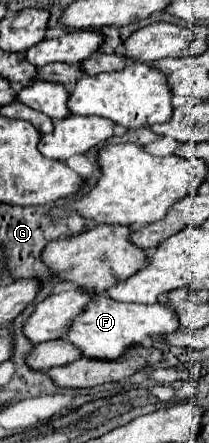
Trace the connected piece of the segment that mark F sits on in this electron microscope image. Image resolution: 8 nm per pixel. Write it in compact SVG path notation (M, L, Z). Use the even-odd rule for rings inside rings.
M99 293L97 299L85 307L85 311L75 319L75 323L69 329L67 341L75 343L85 357L91 359L117 359L121 357L129 347L147 343L155 335L169 335L177 331L179 317L177 311L165 303L153 303L153 305L139 305L139 303L119 303L111 299L107 293Z

